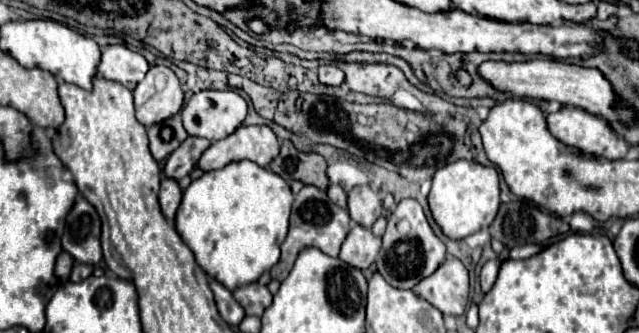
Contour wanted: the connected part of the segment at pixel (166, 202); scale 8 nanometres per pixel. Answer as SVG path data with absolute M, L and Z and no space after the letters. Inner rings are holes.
M163 177L161 179L161 191L159 191L159 203L161 203L161 211L167 217L169 223L173 223L175 219L175 211L181 205L181 189L177 185L175 179Z

